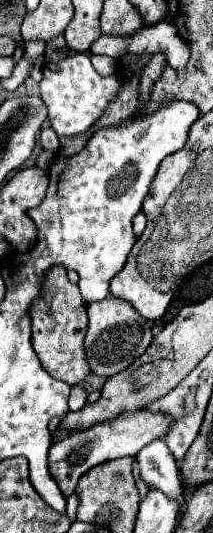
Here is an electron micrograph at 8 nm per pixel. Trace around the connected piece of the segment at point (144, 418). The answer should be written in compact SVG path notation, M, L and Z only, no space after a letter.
M138 410L138 412L130 412L130 414L128 412L120 414L114 420L92 426L90 430L74 432L50 448L50 476L54 478L54 482L60 484L64 498L68 498L68 496L72 496L72 492L78 484L78 478L82 474L86 474L90 468L94 468L102 462L108 462L108 460L136 456L148 442L162 438L168 432L168 426L170 426L168 416L152 414L150 410Z

